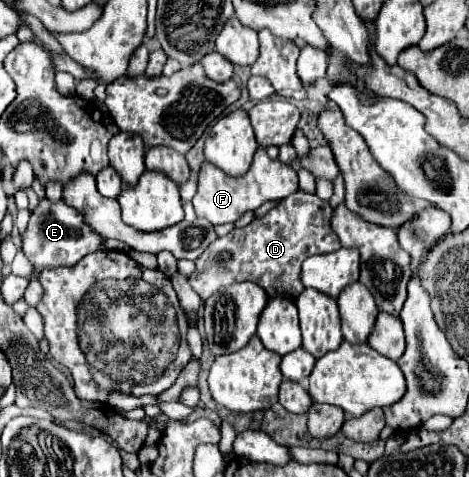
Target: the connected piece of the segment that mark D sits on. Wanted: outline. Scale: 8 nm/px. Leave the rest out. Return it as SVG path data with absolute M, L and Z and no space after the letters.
M298 189L294 195L286 197L274 209L270 209L264 217L254 219L246 227L238 227L226 237L216 239L198 259L196 269L188 275L188 283L200 295L200 299L208 299L214 291L228 287L238 281L254 281L262 285L268 297L290 297L298 299L304 291L300 281L300 265L304 259L312 255L338 251L340 239L334 235L330 227L332 207L328 201Z

